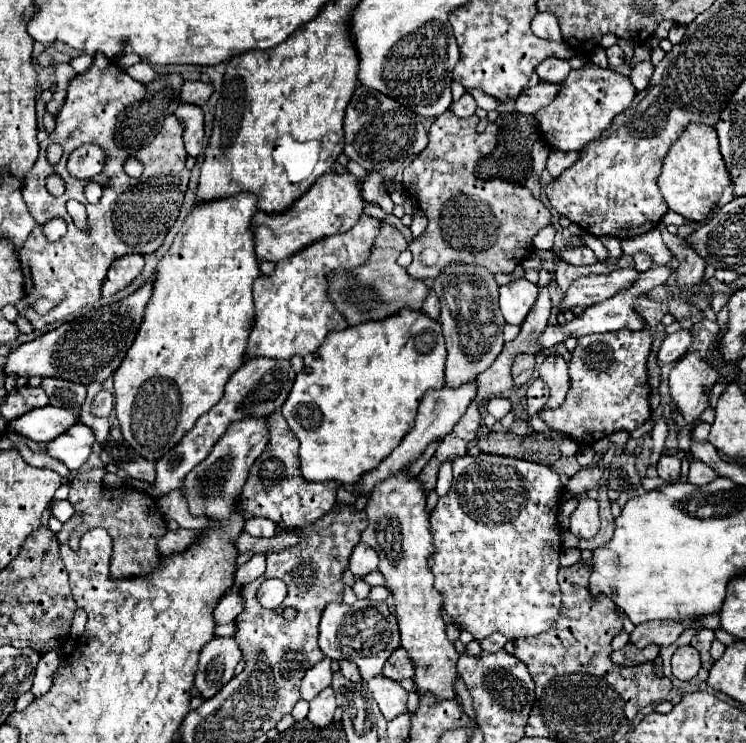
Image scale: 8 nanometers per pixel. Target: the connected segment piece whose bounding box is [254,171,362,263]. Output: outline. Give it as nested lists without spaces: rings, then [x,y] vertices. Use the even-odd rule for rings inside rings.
[[[324,173],[298,201],[294,201],[294,207],[288,207],[282,213],[264,213],[258,211],[254,215],[254,237],[256,237],[256,255],[258,261],[272,261],[278,263],[286,259],[286,255],[292,255],[294,251],[300,251],[302,247],[336,233],[346,233],[354,227],[354,223],[362,215],[362,197],[360,189],[356,185],[356,177],[352,173]]]

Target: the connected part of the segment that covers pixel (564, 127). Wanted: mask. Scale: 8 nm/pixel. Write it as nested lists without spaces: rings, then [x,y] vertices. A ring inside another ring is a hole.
[[[592,63],[578,71],[570,71],[560,85],[562,87],[552,103],[534,115],[546,145],[560,151],[582,151],[590,141],[598,139],[610,127],[612,119],[626,111],[636,97],[636,89],[628,77]]]

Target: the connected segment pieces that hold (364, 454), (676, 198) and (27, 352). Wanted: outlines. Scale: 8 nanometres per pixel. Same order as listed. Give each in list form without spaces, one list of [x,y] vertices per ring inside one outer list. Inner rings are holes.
[[[402,307],[402,311],[398,311],[396,315],[390,315],[382,321],[366,321],[354,327],[346,327],[342,331],[332,331],[326,341],[310,355],[304,357],[304,369],[296,375],[294,387],[286,399],[286,403],[282,405],[282,415],[286,417],[290,429],[294,431],[296,439],[300,441],[300,469],[302,475],[310,481],[340,481],[340,483],[356,483],[360,479],[362,473],[374,469],[386,455],[392,453],[394,447],[398,447],[398,443],[402,441],[402,437],[406,435],[406,431],[410,431],[414,427],[414,417],[418,411],[418,405],[422,403],[424,395],[430,389],[442,389],[444,385],[444,367],[446,367],[446,343],[444,343],[444,333],[442,333],[442,323],[428,317],[424,311],[414,311],[412,307]]]
[[[706,125],[686,127],[686,131],[678,137],[678,141],[670,147],[668,155],[664,157],[662,173],[658,177],[658,187],[668,209],[680,213],[690,223],[706,221],[730,183],[730,175],[718,151],[716,129]]]
[[[152,277],[144,287],[140,287],[124,301],[92,309],[72,321],[62,323],[58,329],[48,331],[30,343],[20,345],[6,357],[4,373],[16,377],[58,377],[82,385],[90,385],[94,381],[104,383],[120,367],[126,351],[136,337],[136,331],[142,323],[144,307],[150,299],[150,287]]]

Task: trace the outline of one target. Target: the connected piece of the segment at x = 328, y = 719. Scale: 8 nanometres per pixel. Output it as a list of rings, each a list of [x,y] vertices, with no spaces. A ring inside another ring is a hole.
[[[332,687],[320,691],[312,701],[310,701],[310,713],[308,713],[308,719],[310,723],[314,723],[314,727],[328,727],[332,723],[332,717],[334,717],[334,711],[336,711],[336,699],[334,699],[334,691]]]

